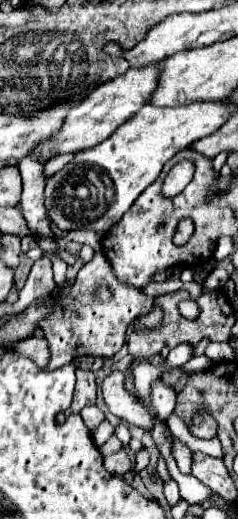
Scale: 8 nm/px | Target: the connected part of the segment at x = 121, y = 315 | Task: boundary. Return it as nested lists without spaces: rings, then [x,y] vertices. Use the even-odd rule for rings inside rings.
[[[96,251],[92,261],[86,263],[78,271],[76,281],[74,281],[74,289],[72,289],[72,299],[56,299],[54,313],[48,319],[40,321],[40,329],[44,331],[44,337],[46,337],[48,349],[50,349],[50,359],[48,359],[48,365],[44,367],[44,371],[50,373],[66,363],[72,363],[80,355],[106,357],[106,355],[118,353],[120,345],[124,343],[128,325],[138,315],[148,313],[152,303],[154,303],[154,297],[146,295],[142,289],[134,289],[134,287],[120,283],[114,277],[104,253]],[[102,283],[108,285],[114,293],[114,297],[108,303],[100,303],[94,297],[96,287]]]

